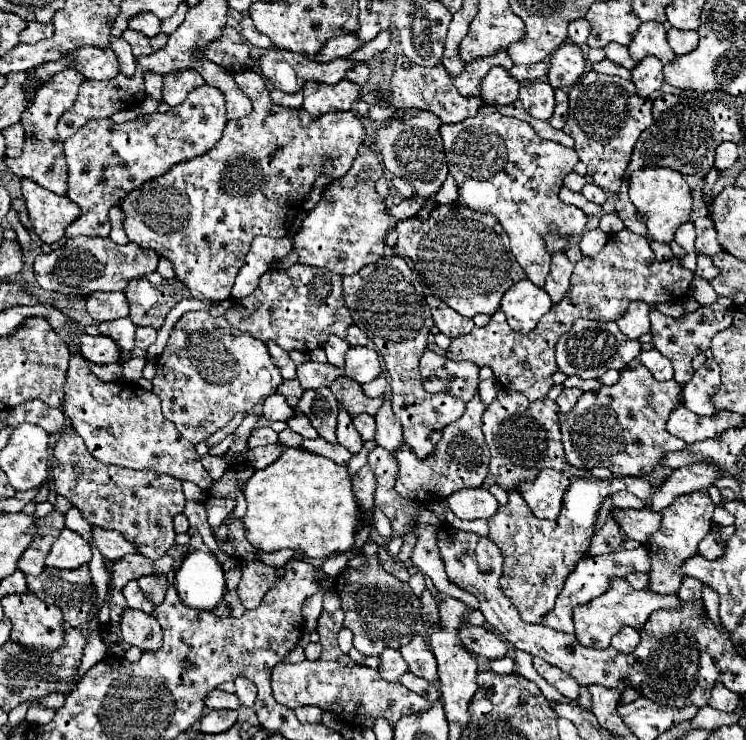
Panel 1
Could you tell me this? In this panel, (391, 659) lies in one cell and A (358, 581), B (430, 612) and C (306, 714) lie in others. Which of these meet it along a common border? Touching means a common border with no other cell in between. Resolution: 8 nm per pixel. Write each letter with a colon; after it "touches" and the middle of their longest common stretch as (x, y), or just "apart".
A: touches (388, 647)
B: apart
C: apart

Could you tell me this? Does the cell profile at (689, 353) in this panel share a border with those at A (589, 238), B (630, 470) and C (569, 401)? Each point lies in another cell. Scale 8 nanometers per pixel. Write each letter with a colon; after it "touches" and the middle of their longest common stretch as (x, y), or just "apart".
A: apart
B: touches (678, 380)
C: apart

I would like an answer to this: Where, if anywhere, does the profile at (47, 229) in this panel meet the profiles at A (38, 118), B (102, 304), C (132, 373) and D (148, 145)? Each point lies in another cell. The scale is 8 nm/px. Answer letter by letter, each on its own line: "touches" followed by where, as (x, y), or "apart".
A: touches (44, 186)
B: apart
C: apart
D: touches (77, 217)

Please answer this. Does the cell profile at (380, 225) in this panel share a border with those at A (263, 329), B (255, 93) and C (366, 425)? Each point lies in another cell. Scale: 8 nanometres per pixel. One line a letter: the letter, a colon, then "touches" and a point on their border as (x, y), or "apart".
A: touches (320, 266)
B: touches (351, 163)
C: apart

